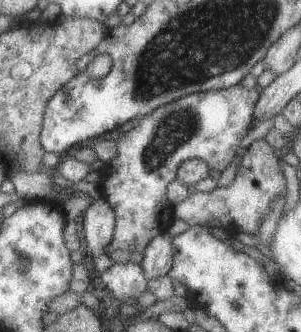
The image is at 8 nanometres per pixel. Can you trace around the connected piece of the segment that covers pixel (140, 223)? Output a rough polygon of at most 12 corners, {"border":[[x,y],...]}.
{"border":[[237,83],[139,117],[99,172],[102,252],[141,255],[183,161],[234,160],[258,92]]}

